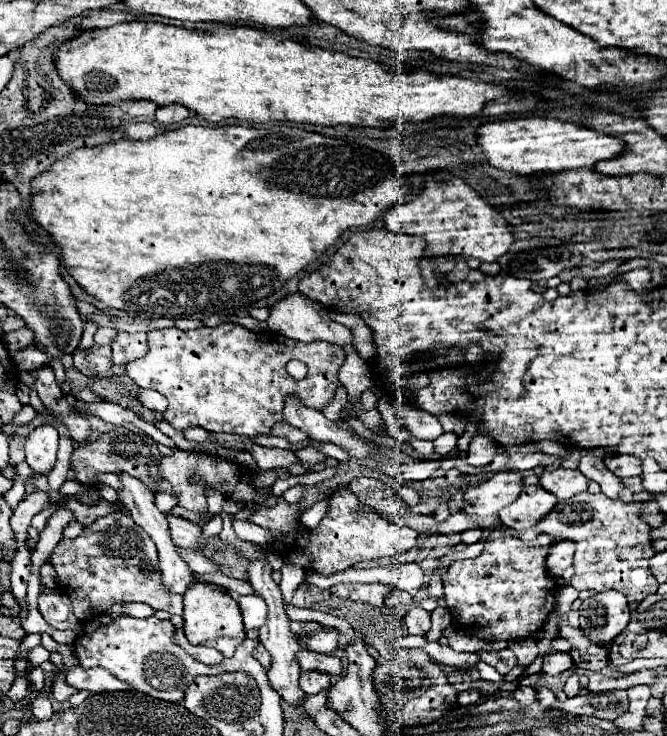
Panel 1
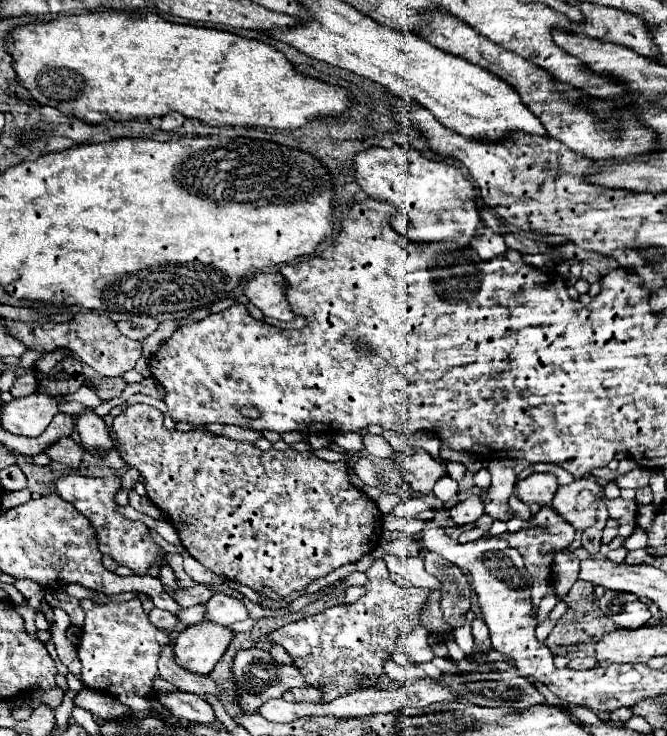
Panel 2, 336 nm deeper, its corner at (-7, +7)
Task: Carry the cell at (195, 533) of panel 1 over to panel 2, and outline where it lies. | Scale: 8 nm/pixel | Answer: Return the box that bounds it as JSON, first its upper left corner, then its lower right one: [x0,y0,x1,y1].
[47,439,85,471]

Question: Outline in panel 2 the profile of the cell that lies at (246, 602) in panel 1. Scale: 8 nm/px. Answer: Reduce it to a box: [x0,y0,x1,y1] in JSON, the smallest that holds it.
[205,593,249,625]

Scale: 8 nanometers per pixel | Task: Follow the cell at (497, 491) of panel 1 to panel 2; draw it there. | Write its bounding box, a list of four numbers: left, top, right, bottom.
[449,493,485,525]

